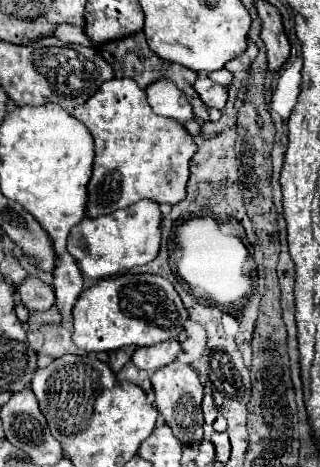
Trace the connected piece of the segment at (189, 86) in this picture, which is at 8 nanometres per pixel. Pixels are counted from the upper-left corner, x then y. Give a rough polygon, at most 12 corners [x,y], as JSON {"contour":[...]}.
{"contour":[[144,32],[104,42],[102,58],[116,78],[142,90],[170,80],[208,120],[194,90],[196,72],[166,62],[148,48]]}

